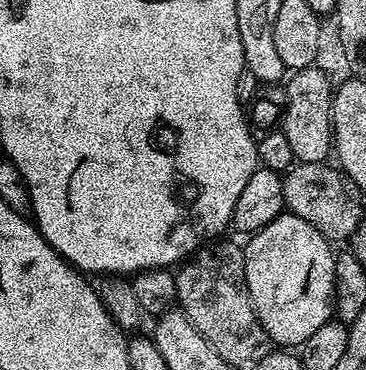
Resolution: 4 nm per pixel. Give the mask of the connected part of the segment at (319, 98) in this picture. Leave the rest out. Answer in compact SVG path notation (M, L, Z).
M319 66L298 69L287 77L284 93L286 106L282 117L282 130L290 142L292 159L302 163L325 163L334 152L332 135L332 97L334 84Z

